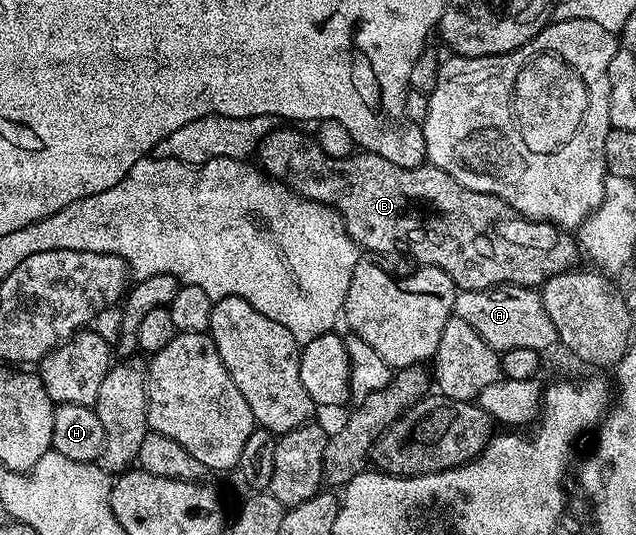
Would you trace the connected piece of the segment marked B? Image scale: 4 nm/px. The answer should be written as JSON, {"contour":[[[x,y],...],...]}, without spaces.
{"contour":[[[276,128],[261,140],[257,151],[257,162],[263,173],[268,178],[273,178],[277,182],[286,184],[293,193],[299,195],[301,198],[308,198],[311,202],[324,202],[326,206],[332,206],[334,210],[338,210],[340,216],[343,217],[347,235],[355,241],[356,246],[362,248],[364,251],[372,250],[372,252],[367,251],[372,255],[395,254],[400,250],[401,253],[408,254],[411,258],[416,258],[416,263],[419,266],[436,266],[437,268],[441,268],[441,272],[445,272],[455,281],[456,287],[459,290],[487,290],[490,286],[506,285],[539,288],[553,276],[564,274],[565,271],[572,269],[578,263],[575,261],[578,260],[579,254],[581,255],[581,247],[568,231],[555,226],[552,222],[537,222],[533,218],[525,218],[521,214],[516,214],[514,208],[509,204],[505,204],[505,200],[501,200],[492,194],[473,192],[461,184],[457,184],[457,180],[453,180],[445,172],[441,172],[441,168],[430,164],[414,166],[413,168],[401,168],[397,164],[389,164],[389,160],[385,160],[381,156],[366,152],[356,152],[350,154],[348,158],[334,158],[321,149],[319,143],[315,141],[310,133],[302,134],[299,131],[302,129],[299,128],[287,129],[291,130]]]}

